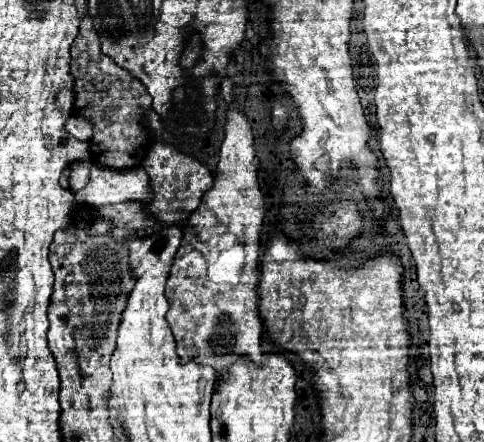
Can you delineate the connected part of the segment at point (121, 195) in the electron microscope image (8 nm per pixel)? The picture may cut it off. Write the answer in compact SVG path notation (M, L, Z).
M92 164L88 186L74 196L80 206L102 208L128 200L152 200L152 190L144 169L112 170Z

